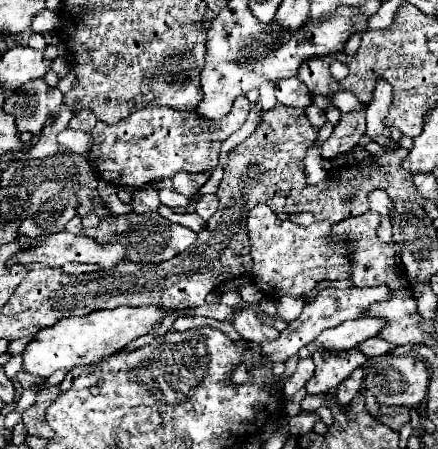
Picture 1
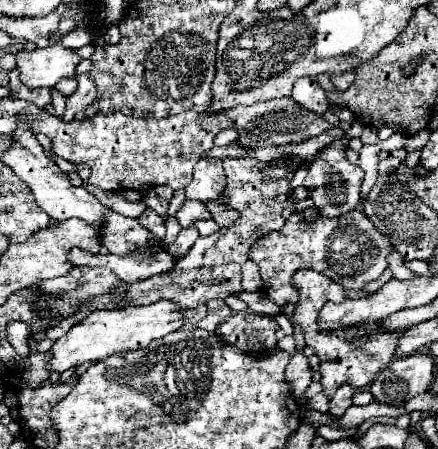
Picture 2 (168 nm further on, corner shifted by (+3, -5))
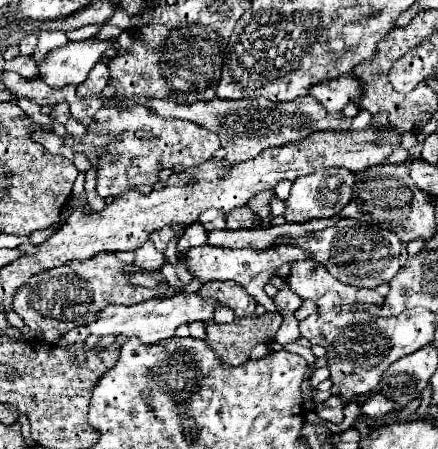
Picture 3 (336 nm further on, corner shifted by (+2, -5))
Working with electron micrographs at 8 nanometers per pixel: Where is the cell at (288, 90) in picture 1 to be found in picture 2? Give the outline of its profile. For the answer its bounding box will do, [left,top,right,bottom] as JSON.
[292,78,330,114]

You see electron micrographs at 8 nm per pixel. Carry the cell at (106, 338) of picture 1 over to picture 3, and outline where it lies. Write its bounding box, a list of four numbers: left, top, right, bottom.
[87,294,217,344]

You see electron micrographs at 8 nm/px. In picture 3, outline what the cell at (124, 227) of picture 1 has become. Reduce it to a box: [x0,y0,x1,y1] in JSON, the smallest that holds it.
[177,222,207,252]

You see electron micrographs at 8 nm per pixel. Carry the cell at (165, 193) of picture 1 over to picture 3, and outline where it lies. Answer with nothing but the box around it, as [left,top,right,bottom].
[197,210,225,232]

